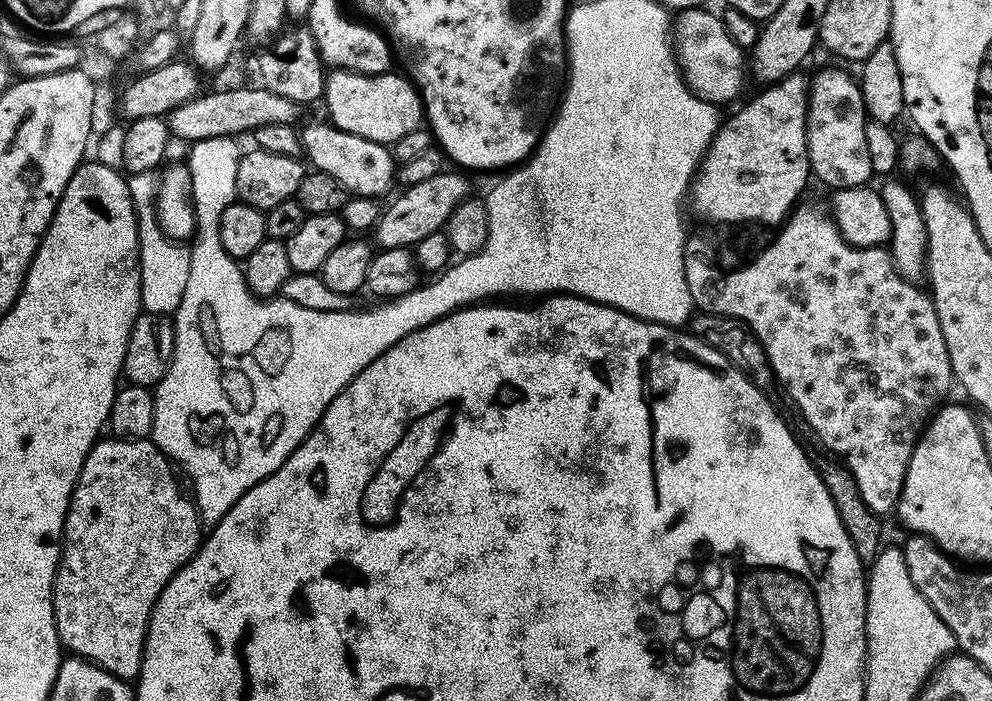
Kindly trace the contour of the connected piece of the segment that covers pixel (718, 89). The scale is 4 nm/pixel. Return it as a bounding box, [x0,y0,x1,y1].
[674,8,746,106]

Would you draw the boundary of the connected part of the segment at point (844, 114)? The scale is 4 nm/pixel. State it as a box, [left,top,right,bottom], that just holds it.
[808,68,874,190]

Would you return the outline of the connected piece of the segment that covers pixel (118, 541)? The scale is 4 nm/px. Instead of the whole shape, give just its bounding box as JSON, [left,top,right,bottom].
[52,438,202,682]

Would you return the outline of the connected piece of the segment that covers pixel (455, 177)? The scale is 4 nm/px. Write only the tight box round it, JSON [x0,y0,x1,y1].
[374,170,469,249]

